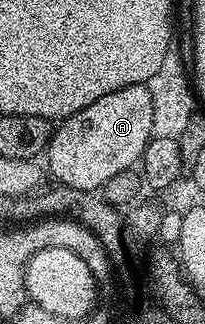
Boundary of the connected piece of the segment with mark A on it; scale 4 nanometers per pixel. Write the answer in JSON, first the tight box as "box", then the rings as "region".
{"box":[44,84,152,191],"region":[[[146,84],[120,88],[116,92],[108,92],[108,96],[100,96],[100,100],[92,100],[88,108],[80,108],[80,112],[57,123],[54,135],[50,137],[50,145],[44,151],[49,177],[51,174],[55,183],[68,188],[101,191],[102,185],[112,180],[116,172],[124,172],[141,163],[144,148],[151,140],[152,114],[152,96]]]}

